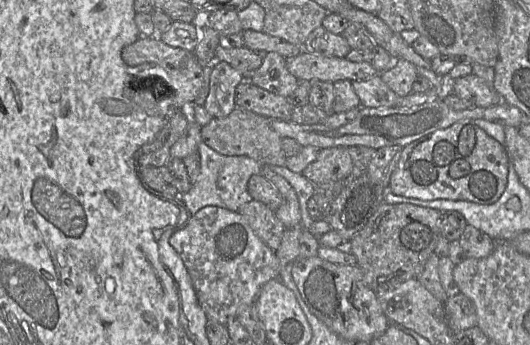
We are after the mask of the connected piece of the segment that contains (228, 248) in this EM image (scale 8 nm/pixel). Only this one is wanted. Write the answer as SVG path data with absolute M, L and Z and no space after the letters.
M206 206L191 216L184 227L176 230L169 242L188 270L197 299L207 315L207 319L216 320L224 325L235 318L240 310L255 303L265 283L279 278L280 262L276 252L254 233L239 211L231 211L218 206Z

